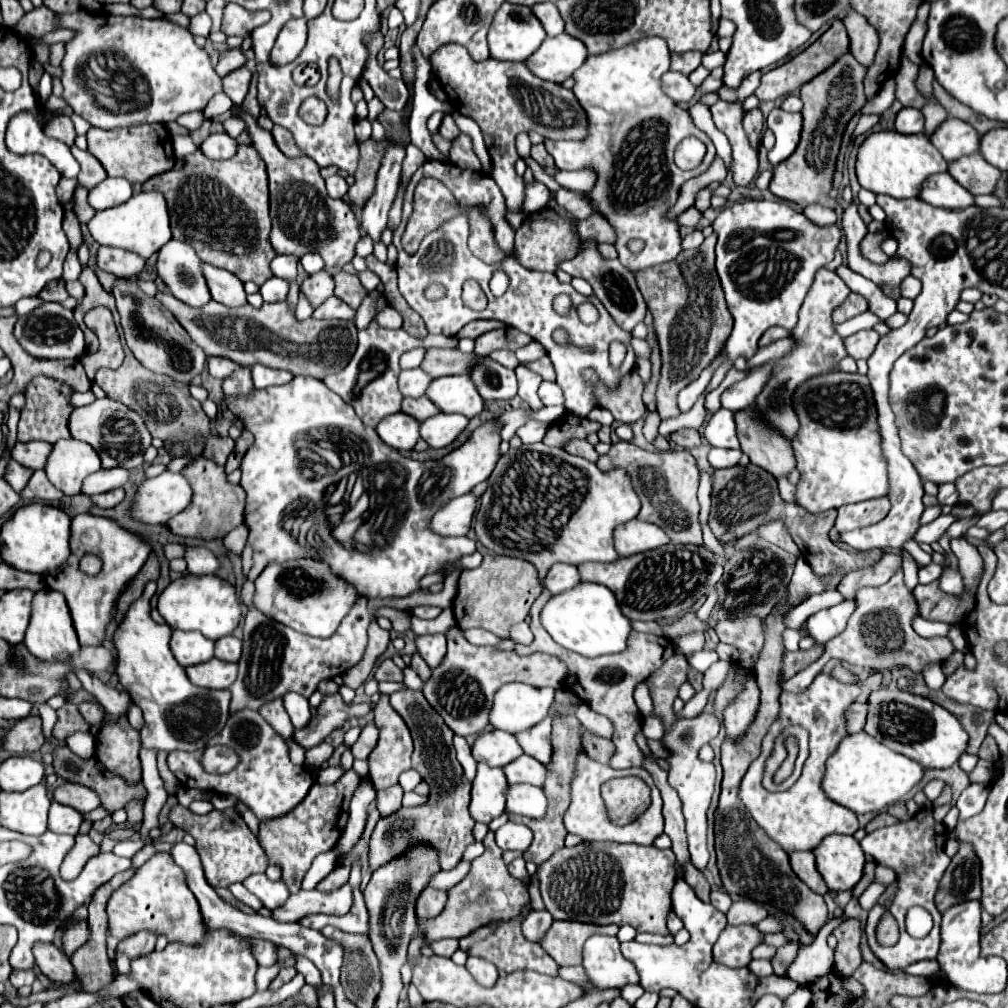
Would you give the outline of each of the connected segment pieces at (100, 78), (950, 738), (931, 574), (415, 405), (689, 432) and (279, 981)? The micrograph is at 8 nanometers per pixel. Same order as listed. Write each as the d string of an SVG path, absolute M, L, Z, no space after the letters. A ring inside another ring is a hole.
M80 9L76 11L74 15L58 15L62 27L66 29L74 29L78 31L78 35L66 43L66 55L62 59L62 69L64 69L64 75L62 75L62 85L64 85L64 101L74 109L74 113L78 113L80 117L84 117L90 125L94 127L100 127L100 129L116 129L116 127L136 127L136 125L144 125L144 123L170 123L170 121L176 121L182 113L188 113L188 111L202 111L208 101L216 95L216 93L222 93L222 77L214 71L214 65L212 65L212 59L208 55L208 51L204 47L198 47L190 35L188 29L182 29L174 23L170 23L168 19L144 19L144 17L138 17L138 15L128 15L128 17L114 17L114 15L90 15L88 11ZM90 59L96 59L96 65L100 65L100 69L96 67L96 73L94 69L90 67ZM102 95L110 95L112 99L108 101L108 105L102 105L100 97Z
M880 689L870 695L870 715L864 731L886 743L890 749L916 759L926 769L952 767L954 763L958 763L962 753L966 753L968 747L968 733L950 711L926 697L912 695L900 689Z
M930 563L928 567L922 567L922 569L918 571L918 577L920 577L920 583L922 583L922 585L926 585L926 583L936 581L936 579L940 577L940 573L942 573L942 565Z
M426 395L416 397L416 399L414 399L414 397L404 397L404 401L402 401L402 411L408 413L408 415L412 415L414 419L418 419L420 423L426 421L428 417L440 413L440 409L438 409L434 403L430 403L430 399L426 399Z
M680 429L680 431L674 431L666 437L668 441L674 441L678 447L684 447L684 449L692 449L696 445L700 445L702 441L702 435L696 431L696 429Z
M282 967L280 973L278 973L278 977L272 981L270 989L278 989L278 987L282 987L282 985L284 985L286 981L290 981L294 975L296 975L296 969L294 969L294 967Z

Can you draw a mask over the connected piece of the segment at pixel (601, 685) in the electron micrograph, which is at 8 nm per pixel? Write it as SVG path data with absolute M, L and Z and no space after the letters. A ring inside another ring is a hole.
M544 587L542 597L538 597L534 601L532 611L530 611L530 617L532 617L530 627L532 627L532 633L534 633L534 641L530 645L526 645L526 647L516 645L514 651L520 653L520 655L528 655L532 651L542 651L542 653L550 653L550 655L562 659L566 663L566 667L568 667L568 671L566 671L566 687L572 689L582 701L586 701L596 713L606 715L614 723L612 741L616 745L616 753L614 753L614 757L610 761L610 767L614 767L614 769L642 767L644 765L644 753L640 751L640 747L636 745L636 739L634 739L642 731L642 715L640 715L632 695L634 695L636 685L640 681L644 681L654 669L658 669L664 663L664 649L666 649L668 641L662 641L656 635L636 633L634 631L634 635L630 635L630 647L626 651L622 651L618 655L600 655L600 657L594 657L594 659L582 657L578 653L566 651L558 643L554 643L554 639L542 627L540 611L548 603L550 597L552 597L552 593Z

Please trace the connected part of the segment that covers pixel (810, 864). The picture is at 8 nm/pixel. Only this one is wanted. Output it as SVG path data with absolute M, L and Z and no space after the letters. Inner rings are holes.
M804 851L804 853L790 853L790 865L792 871L816 893L824 895L828 893L828 887L822 879L822 875L816 869L816 857L812 851Z

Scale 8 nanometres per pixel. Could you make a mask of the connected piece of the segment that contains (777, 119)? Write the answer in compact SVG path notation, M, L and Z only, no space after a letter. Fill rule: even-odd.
M778 107L770 111L768 119L766 119L766 127L774 133L776 137L776 145L774 149L768 153L768 161L772 163L772 167L776 167L778 163L782 163L784 159L788 159L800 139L800 129L802 129L802 115L800 113L784 113Z

